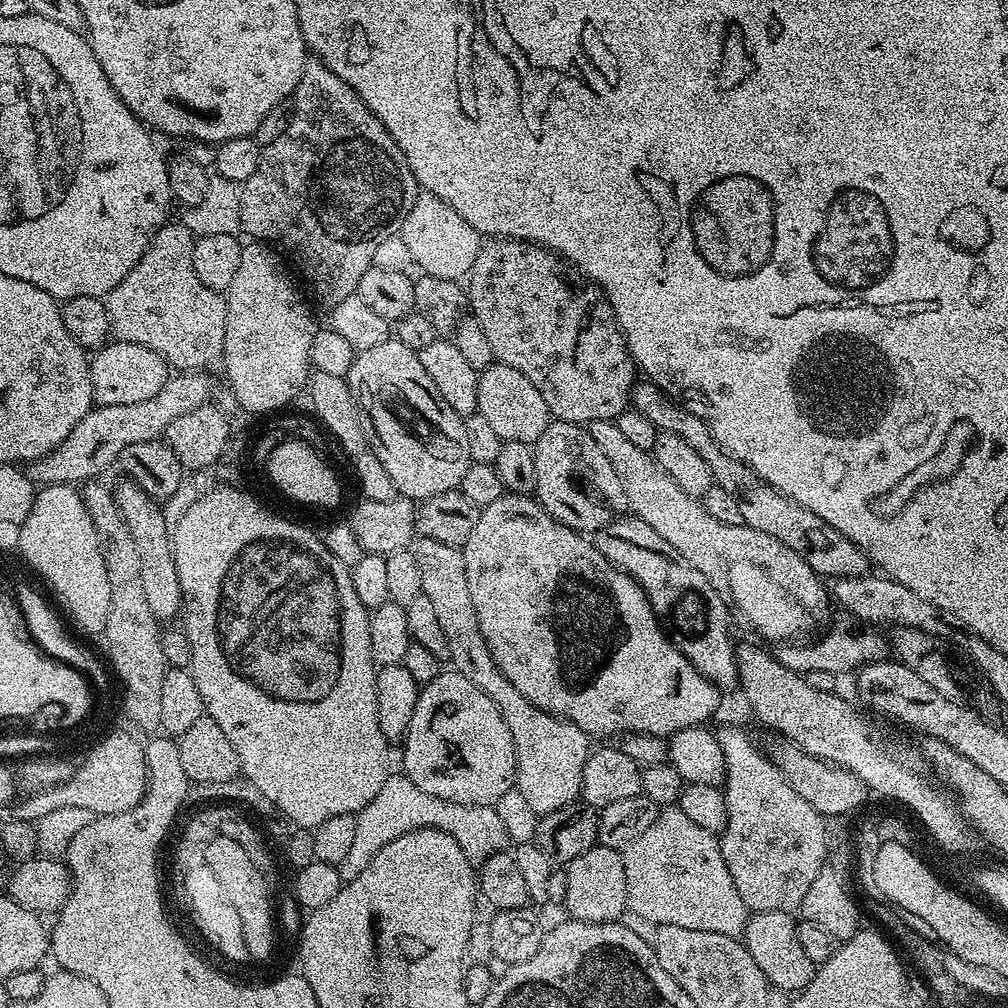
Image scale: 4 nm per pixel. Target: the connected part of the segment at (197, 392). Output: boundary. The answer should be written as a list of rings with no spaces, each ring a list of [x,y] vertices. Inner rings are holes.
[[[184,370],[179,374],[169,375],[166,386],[154,394],[154,398],[146,398],[146,402],[134,402],[130,406],[110,406],[102,404],[94,406],[70,430],[70,434],[53,452],[46,454],[41,460],[33,460],[27,465],[26,475],[33,485],[66,484],[80,486],[85,482],[95,481],[108,467],[119,461],[122,450],[126,446],[134,446],[134,442],[159,440],[164,431],[174,422],[174,418],[186,414],[186,410],[194,410],[198,406],[209,403],[212,384],[200,370]]]

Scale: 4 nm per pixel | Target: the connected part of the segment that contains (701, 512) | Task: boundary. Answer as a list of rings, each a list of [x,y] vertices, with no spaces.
[[[595,420],[593,424],[587,425],[587,430],[590,438],[594,438],[594,442],[598,442],[598,446],[602,446],[602,454],[606,454],[606,458],[610,458],[615,472],[618,473],[618,478],[622,482],[622,490],[628,499],[628,508],[635,516],[642,518],[642,522],[654,526],[654,530],[658,530],[658,534],[662,534],[662,538],[666,538],[666,542],[670,542],[670,546],[674,546],[674,550],[678,550],[678,554],[682,554],[682,558],[686,558],[686,562],[690,562],[690,566],[694,566],[694,570],[698,570],[706,577],[706,582],[710,582],[710,586],[714,586],[714,590],[718,590],[721,594],[727,593],[728,568],[736,560],[750,560],[764,570],[786,595],[803,606],[812,618],[817,621],[827,618],[828,600],[830,604],[829,585],[825,583],[819,572],[814,571],[812,564],[801,552],[790,550],[790,546],[786,546],[786,542],[778,542],[778,538],[765,534],[763,530],[754,530],[749,524],[726,525],[725,522],[712,518],[697,497],[682,490],[682,486],[678,486],[678,482],[674,482],[674,478],[670,478],[670,474],[666,474],[666,470],[662,470],[662,466],[651,452],[638,450],[638,446],[632,445],[622,435],[622,430],[618,430],[615,422]]]

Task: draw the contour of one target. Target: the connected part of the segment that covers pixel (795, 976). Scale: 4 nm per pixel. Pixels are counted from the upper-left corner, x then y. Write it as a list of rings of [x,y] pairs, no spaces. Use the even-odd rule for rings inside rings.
[[[766,910],[752,912],[744,923],[742,943],[750,950],[750,958],[758,962],[758,970],[768,980],[773,989],[781,988],[784,992],[798,994],[816,977],[817,965],[810,962],[810,957],[802,951],[802,942],[798,942],[798,920],[792,912]]]

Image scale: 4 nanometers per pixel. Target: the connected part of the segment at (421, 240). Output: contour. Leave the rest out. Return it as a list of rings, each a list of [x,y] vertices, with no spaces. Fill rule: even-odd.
[[[431,194],[416,197],[404,223],[402,235],[406,246],[410,246],[412,263],[417,269],[455,282],[467,277],[468,271],[474,266],[474,258],[478,258],[482,243],[481,233],[475,232],[470,222],[462,218],[462,214],[458,214],[449,204]]]

